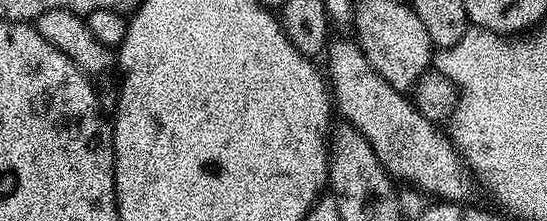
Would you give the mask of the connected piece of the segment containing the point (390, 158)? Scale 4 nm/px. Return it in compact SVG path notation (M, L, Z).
M345 37L330 40L327 46L327 80L335 109L348 124L354 125L371 143L371 151L379 159L386 173L398 182L406 181L406 186L430 193L433 199L445 203L465 203L475 190L475 181L465 162L461 160L453 142L436 124L428 121L417 110L417 106L402 90L391 87L383 75L371 67L367 55L356 40Z

